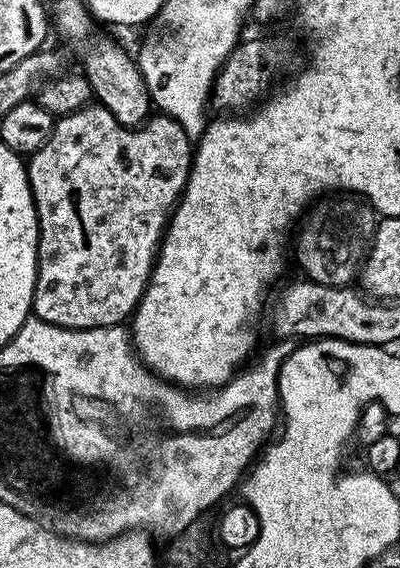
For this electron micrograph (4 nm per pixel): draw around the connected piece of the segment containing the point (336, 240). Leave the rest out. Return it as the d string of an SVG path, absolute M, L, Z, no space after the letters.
M323 197L318 200L304 214L301 222L298 224L297 227L297 232L299 231L299 236L296 237L294 236L293 239L293 247L295 243L295 255L293 251L293 259L295 262L295 259L297 262L299 262L299 267L301 270L304 271L306 278L310 280L310 282L313 283L320 283L321 285L329 285L330 287L345 287L351 284L354 284L354 279L356 282L357 276L360 274L361 268L363 266L363 260L366 259L368 250L371 245L371 240L374 239L375 237L375 228L377 226L377 212L374 207L371 206L370 203L364 201L362 198L359 197Z

